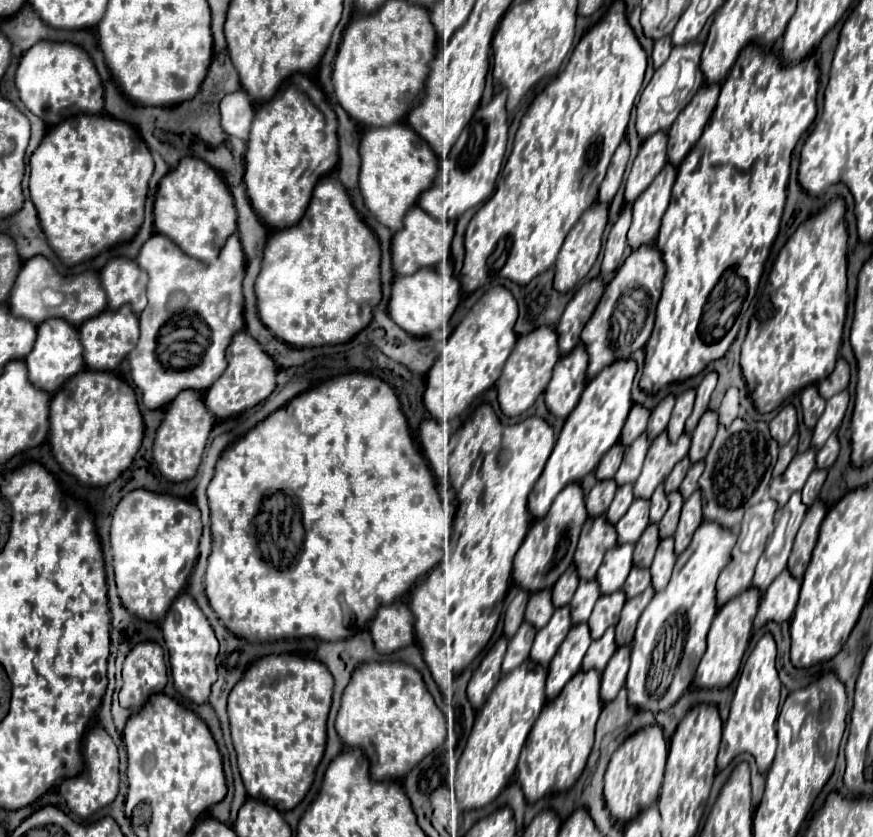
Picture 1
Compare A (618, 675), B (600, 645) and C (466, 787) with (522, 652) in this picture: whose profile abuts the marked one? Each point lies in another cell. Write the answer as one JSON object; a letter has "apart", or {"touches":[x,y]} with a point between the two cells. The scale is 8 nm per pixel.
{"A":"apart","B":"apart","C":{"touches":[516,667]}}

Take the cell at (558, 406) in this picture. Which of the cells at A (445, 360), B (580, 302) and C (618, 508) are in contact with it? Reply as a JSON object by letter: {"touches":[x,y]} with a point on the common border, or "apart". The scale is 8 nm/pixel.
{"A":"apart","B":{"touches":[571,349]},"C":"apart"}

